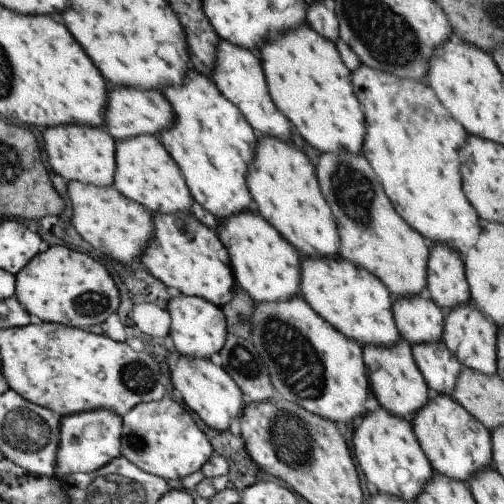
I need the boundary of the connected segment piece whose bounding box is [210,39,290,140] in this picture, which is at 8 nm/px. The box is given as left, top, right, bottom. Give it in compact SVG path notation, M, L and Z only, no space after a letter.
M220 39L210 77L218 90L246 116L246 120L250 122L252 128L256 128L262 135L278 136L280 140L288 140L290 138L290 122L286 120L282 111L276 108L266 84L261 60L258 53L252 54L252 52L254 51Z

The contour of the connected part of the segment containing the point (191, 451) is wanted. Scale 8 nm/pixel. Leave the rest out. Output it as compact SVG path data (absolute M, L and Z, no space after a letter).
M172 397L138 404L123 416L121 455L125 456L134 466L138 466L140 470L144 470L144 472L166 480L178 479L181 481L182 478L200 471L214 453L212 444L210 444L206 434L198 428L190 412L180 406L178 402L172 400Z

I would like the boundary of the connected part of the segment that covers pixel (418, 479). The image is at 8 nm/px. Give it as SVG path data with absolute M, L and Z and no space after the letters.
M380 406L378 410L368 411L356 426L358 428L353 432L354 456L367 480L380 492L415 502L418 493L433 477L433 468L414 434L410 418L396 416Z

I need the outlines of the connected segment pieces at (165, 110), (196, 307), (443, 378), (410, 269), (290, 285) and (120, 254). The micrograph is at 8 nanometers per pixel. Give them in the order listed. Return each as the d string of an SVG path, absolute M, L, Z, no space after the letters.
M112 84L108 88L104 128L113 136L116 145L120 141L133 139L138 135L158 135L161 130L173 125L174 118L171 104L159 90L112 86Z
M178 295L170 299L167 311L171 316L169 338L173 340L175 350L182 356L210 360L211 355L224 348L228 329L221 308L210 304L208 300L197 296Z
M443 341L414 344L411 351L430 391L450 395L463 366Z
M342 149L338 154L328 152L318 158L315 166L321 194L331 208L339 232L338 255L368 272L374 273L389 288L392 297L413 297L426 294L427 262L430 244L417 230L414 230L397 212L386 196L370 162L362 154L350 154Z
M255 209L217 219L217 224L216 233L228 250L236 284L256 303L288 300L300 294L300 253Z
M67 181L67 191L78 234L124 268L136 263L134 258L141 256L153 237L152 213L143 204L124 196L114 185L101 187L80 181Z

